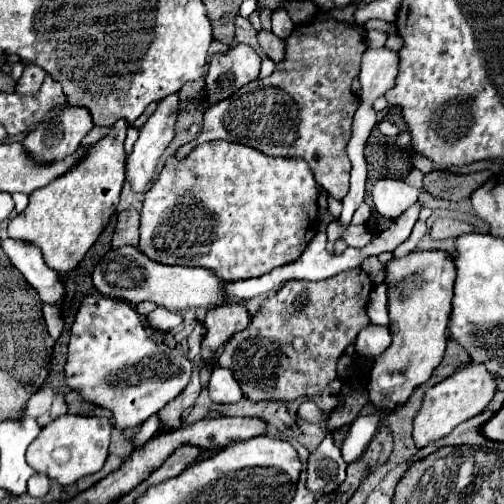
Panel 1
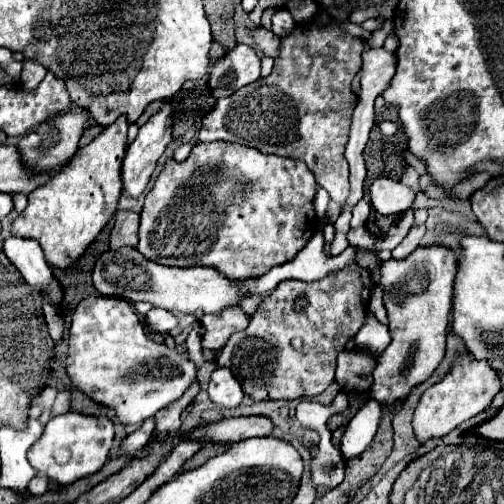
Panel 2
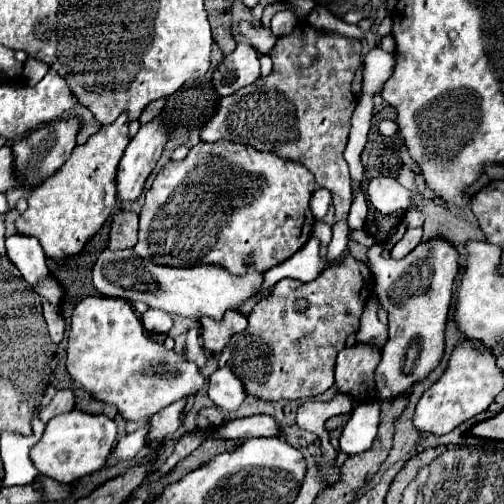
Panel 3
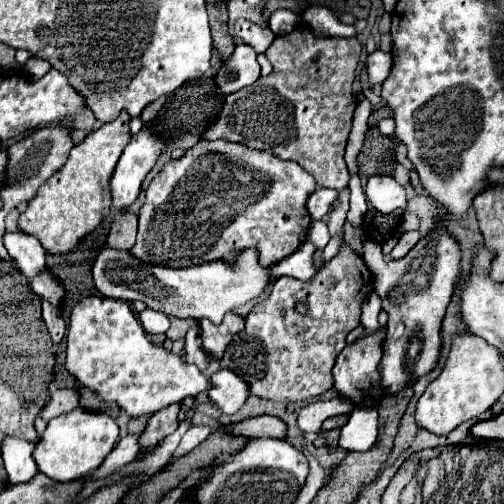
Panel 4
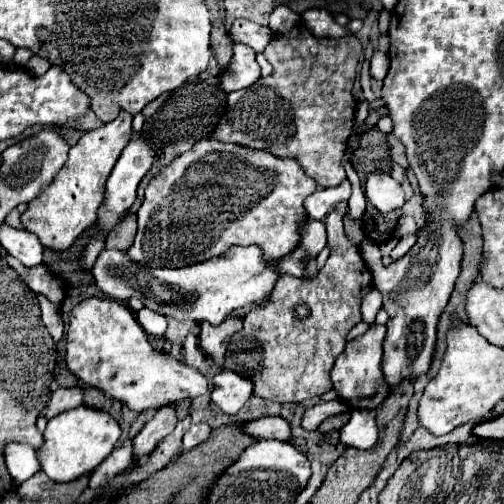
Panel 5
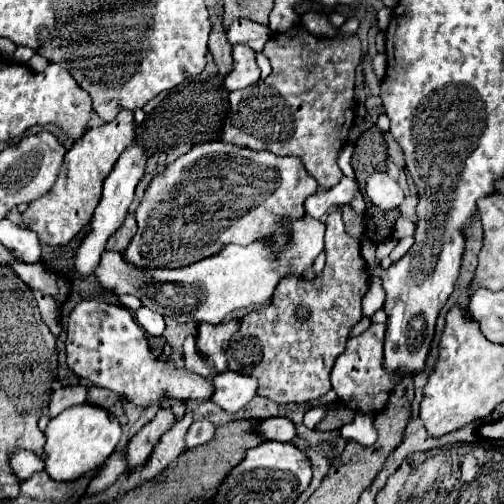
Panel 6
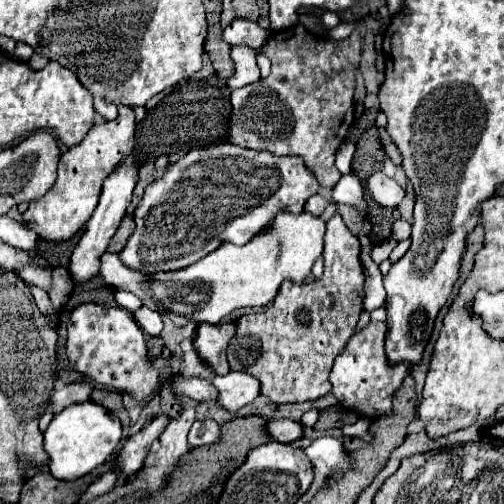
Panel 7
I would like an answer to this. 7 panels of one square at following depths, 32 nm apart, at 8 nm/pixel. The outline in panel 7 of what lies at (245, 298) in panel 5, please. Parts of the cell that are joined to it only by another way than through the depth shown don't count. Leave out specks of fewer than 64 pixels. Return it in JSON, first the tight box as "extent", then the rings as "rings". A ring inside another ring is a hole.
{"extent":[98,212,326,326],"rings":[[[282,212],[266,232],[262,232],[248,244],[222,244],[216,252],[182,270],[146,274],[124,266],[118,254],[104,252],[98,276],[106,286],[114,290],[136,294],[144,306],[154,312],[166,314],[170,320],[174,320],[176,326],[184,326],[192,320],[218,324],[232,310],[248,306],[258,310],[270,304],[276,298],[282,280],[292,280],[296,284],[308,280],[316,258],[324,250],[324,232],[326,224],[310,212],[302,212],[300,216]]]}

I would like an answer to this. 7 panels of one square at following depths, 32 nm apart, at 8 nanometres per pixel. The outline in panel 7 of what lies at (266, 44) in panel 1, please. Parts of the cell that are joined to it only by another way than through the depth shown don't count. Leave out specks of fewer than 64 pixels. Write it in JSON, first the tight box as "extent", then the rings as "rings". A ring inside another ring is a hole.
{"extent":[224,18,270,50],"rings":[[[238,18],[230,26],[224,28],[224,42],[232,46],[246,44],[254,50],[260,50],[268,36],[270,36],[268,28],[260,28],[256,22],[246,20],[246,18]]]}

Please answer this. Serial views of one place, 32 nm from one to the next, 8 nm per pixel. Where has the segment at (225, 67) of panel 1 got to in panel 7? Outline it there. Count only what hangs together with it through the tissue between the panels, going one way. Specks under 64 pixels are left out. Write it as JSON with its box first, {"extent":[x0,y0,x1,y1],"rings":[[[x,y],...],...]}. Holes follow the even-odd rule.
{"extent":[228,46,260,90],"rings":[[[232,46],[234,74],[228,78],[228,88],[236,90],[260,80],[260,68],[256,64],[256,50],[248,46]]]}

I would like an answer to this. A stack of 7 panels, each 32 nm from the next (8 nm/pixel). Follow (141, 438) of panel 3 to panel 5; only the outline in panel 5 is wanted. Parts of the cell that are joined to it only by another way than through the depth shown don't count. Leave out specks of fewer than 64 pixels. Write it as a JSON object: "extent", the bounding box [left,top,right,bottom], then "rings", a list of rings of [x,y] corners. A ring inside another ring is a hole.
{"extent":[90,438,134,488],"rings":[[[126,438],[122,442],[122,446],[114,448],[112,454],[104,460],[104,464],[100,464],[100,468],[94,470],[94,474],[90,478],[90,486],[96,488],[96,486],[104,484],[108,478],[126,470],[132,464],[132,460],[134,460],[134,442],[132,442],[132,438]]]}

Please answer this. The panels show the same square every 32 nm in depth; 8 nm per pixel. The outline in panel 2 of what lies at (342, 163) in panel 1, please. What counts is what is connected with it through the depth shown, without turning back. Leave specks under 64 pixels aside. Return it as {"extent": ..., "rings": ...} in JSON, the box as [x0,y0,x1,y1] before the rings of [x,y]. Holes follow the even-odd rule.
{"extent":[173,22,364,204],"rings":[[[304,22],[294,28],[290,36],[282,40],[280,56],[276,58],[274,72],[266,78],[260,78],[228,98],[220,98],[214,108],[204,116],[204,126],[198,134],[197,142],[180,145],[173,154],[176,161],[185,160],[191,149],[200,142],[240,142],[244,146],[252,146],[264,154],[276,154],[284,158],[300,158],[308,164],[312,174],[316,176],[318,186],[322,186],[330,198],[338,204],[344,204],[348,198],[348,162],[344,158],[344,148],[348,142],[348,130],[352,112],[356,108],[356,96],[350,90],[352,78],[358,74],[362,64],[364,42],[348,32],[344,32],[338,24],[330,22],[326,26],[318,26],[316,22]]]}

